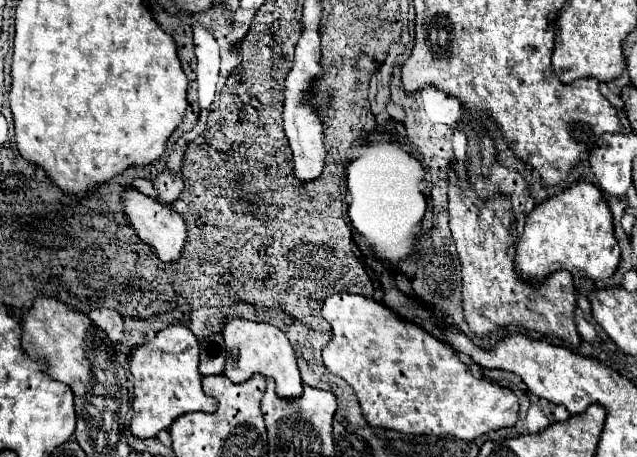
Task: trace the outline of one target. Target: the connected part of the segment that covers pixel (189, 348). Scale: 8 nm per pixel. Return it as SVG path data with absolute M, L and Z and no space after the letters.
M168 325L166 329L158 331L150 343L134 347L130 355L130 373L134 377L134 417L130 421L130 431L136 437L156 437L160 429L168 429L170 423L184 413L214 413L218 409L218 399L208 397L202 391L198 353L200 343L196 335L184 325Z

